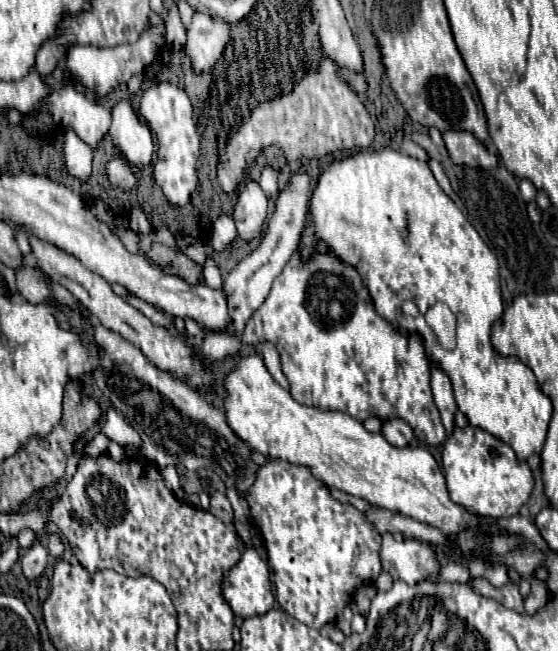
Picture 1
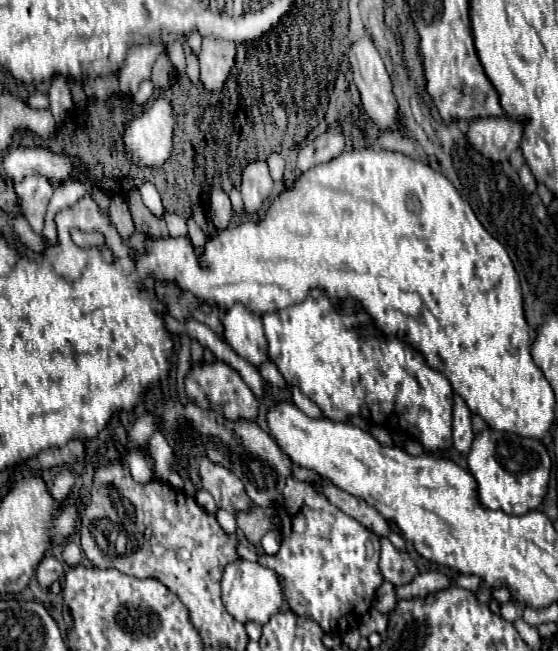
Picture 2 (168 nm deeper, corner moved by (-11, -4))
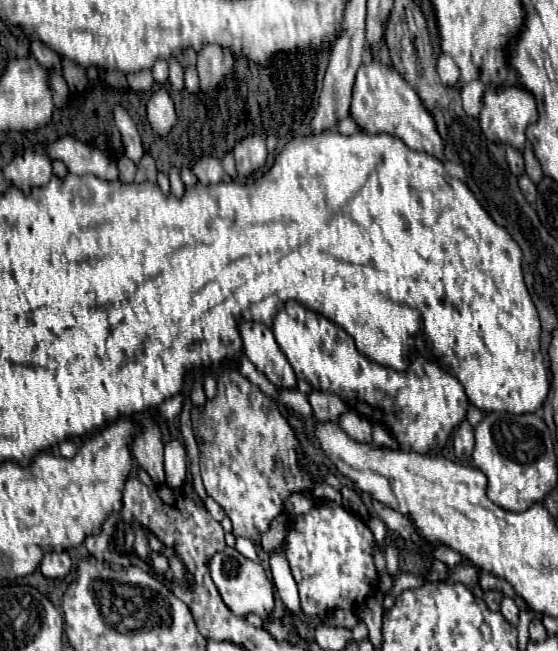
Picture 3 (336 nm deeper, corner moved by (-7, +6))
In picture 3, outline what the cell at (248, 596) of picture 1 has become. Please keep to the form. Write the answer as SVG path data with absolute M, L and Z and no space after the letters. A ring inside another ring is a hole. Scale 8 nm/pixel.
M224 548L222 552L214 554L214 560L210 562L210 574L212 580L224 600L224 604L236 614L246 616L250 612L258 614L260 618L268 618L274 608L274 584L266 576L266 570L260 562L252 562L244 558L236 548Z

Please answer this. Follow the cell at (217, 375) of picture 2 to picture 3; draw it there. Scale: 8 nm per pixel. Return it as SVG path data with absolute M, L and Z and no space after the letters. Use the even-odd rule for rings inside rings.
M224 368L218 376L218 394L214 400L206 400L204 406L192 408L192 428L200 448L200 470L208 496L212 496L232 520L232 534L250 538L260 544L260 534L268 530L272 518L282 510L284 500L292 492L302 492L312 486L310 478L296 466L300 460L298 440L288 420L278 412L276 402L262 394L262 390L244 378L236 368Z

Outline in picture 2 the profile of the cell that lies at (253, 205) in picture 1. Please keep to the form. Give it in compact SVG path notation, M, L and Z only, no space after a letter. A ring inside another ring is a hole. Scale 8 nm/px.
M264 160L250 162L242 172L242 198L244 198L244 210L250 214L256 214L268 194L272 192L272 176L268 172L268 164Z

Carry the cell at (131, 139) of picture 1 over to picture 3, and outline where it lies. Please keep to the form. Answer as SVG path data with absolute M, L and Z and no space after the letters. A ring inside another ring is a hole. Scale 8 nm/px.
M160 88L150 96L146 104L146 114L154 136L162 138L172 130L172 126L176 124L176 112L174 112L174 102L166 88Z

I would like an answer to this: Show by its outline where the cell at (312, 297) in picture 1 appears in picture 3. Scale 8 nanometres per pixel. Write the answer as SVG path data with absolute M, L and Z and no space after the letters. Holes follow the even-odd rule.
M288 300L284 308L278 310L272 322L272 332L282 354L288 358L292 370L296 372L298 380L308 382L314 390L332 392L340 396L352 412L358 412L362 418L386 426L398 438L402 450L434 452L436 448L446 444L452 430L466 418L466 410L470 402L466 398L462 384L454 376L444 372L434 360L416 356L416 352L412 352L412 364L408 364L408 370L404 372L396 372L392 368L380 366L356 350L354 340L344 332L344 328L332 324L332 320L328 320L326 316L320 316L310 308L304 308L304 304L296 300Z

